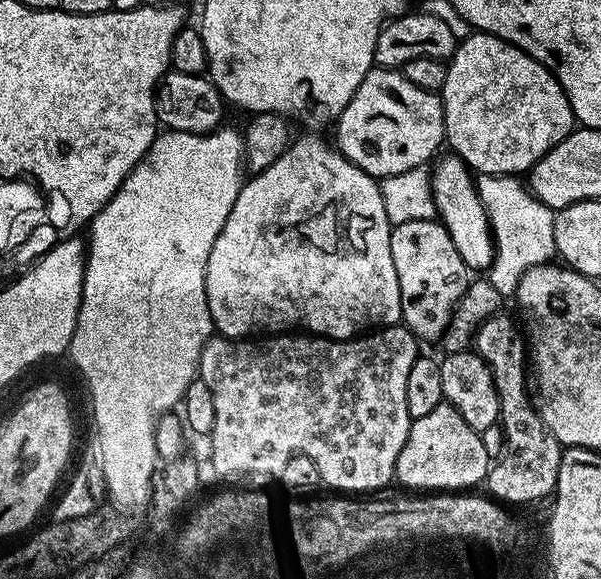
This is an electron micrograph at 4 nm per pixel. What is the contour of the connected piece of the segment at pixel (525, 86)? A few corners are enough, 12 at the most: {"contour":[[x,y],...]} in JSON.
{"contour":[[496,35],[447,63],[445,143],[522,176],[577,120],[554,73]]}

